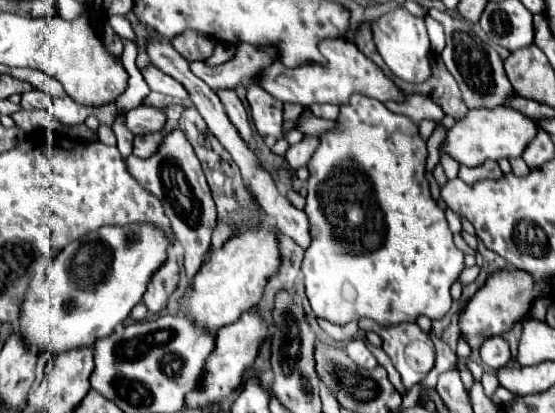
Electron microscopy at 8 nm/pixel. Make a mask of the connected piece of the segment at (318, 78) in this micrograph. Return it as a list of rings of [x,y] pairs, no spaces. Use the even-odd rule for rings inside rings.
[[[325,38],[319,42],[319,50],[326,59],[326,63],[304,63],[300,67],[288,69],[278,59],[272,61],[270,67],[262,69],[256,75],[256,83],[268,91],[272,97],[282,99],[284,103],[300,103],[304,107],[312,103],[334,103],[344,105],[348,103],[350,95],[362,93],[374,99],[384,101],[404,101],[404,93],[382,73],[378,65],[374,65],[354,43],[345,38]]]

